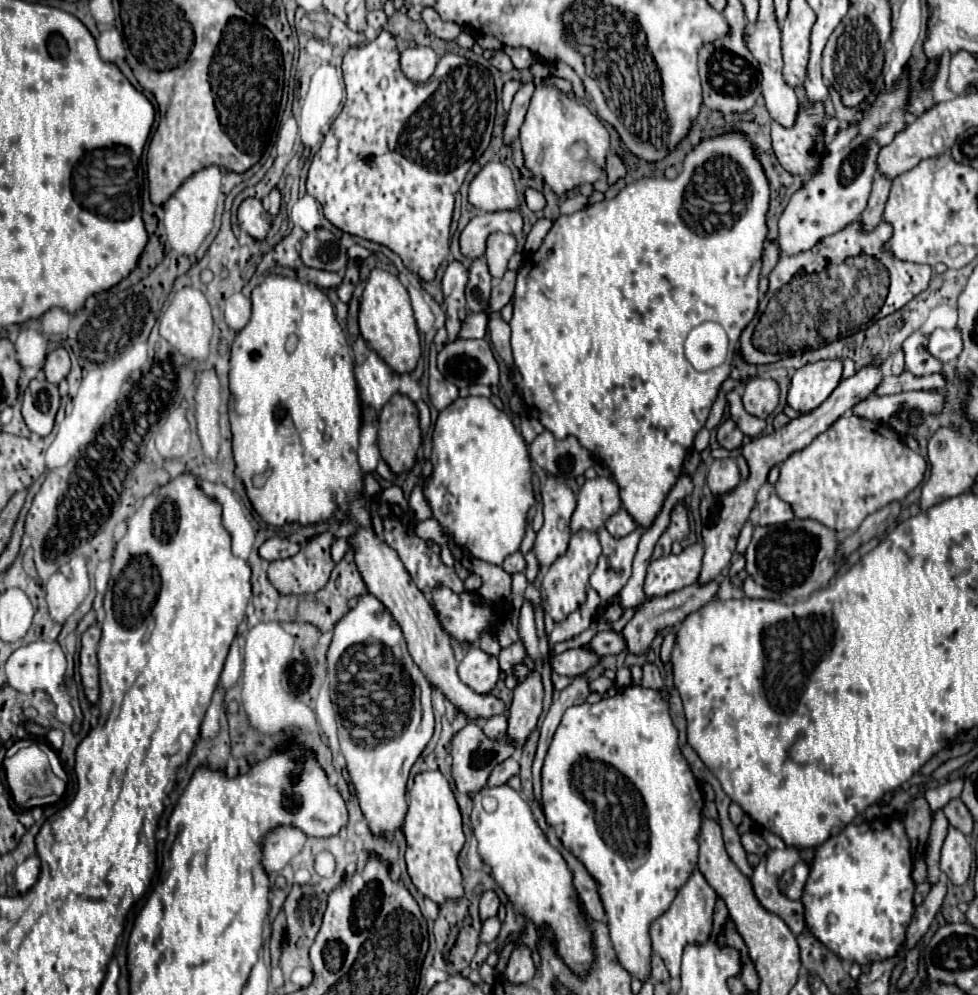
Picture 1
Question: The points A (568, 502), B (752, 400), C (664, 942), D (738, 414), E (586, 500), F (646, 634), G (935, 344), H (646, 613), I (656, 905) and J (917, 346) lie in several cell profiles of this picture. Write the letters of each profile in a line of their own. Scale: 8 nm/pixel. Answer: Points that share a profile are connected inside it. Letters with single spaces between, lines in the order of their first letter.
A
B
C
D
E
F H
G
I
J

